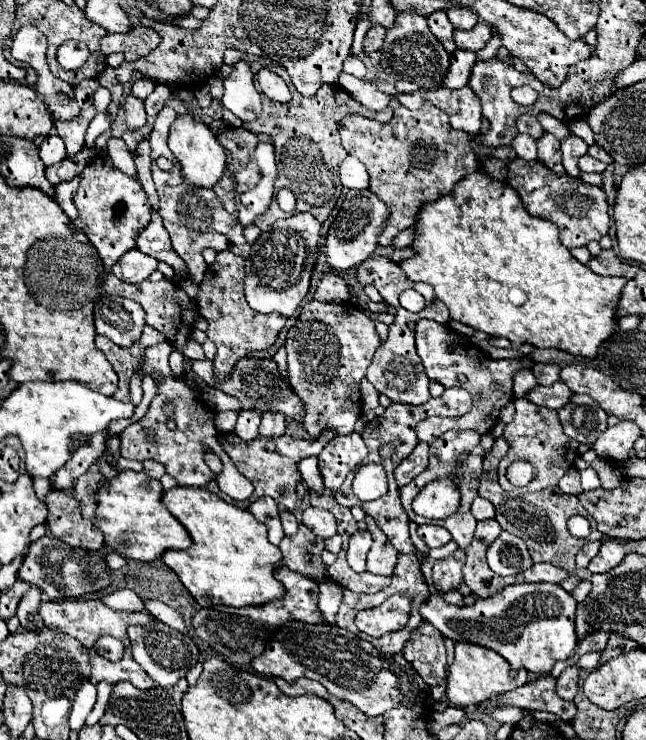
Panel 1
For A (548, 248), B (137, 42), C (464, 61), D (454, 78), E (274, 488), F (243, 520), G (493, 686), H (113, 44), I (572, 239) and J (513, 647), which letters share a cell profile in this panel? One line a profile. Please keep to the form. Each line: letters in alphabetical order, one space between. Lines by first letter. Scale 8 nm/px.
A
B H
C D
E
F
G
I
J

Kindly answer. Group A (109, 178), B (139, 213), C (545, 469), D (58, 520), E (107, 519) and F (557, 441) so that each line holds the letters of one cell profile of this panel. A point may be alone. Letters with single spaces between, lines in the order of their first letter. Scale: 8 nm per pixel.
A B
C F
D
E

